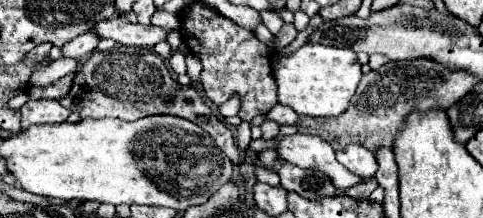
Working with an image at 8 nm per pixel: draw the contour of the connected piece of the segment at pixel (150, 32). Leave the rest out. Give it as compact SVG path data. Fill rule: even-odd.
M110 17L94 25L94 33L100 39L112 39L126 47L154 47L168 37L168 31L160 31L154 25L134 25L124 17Z

